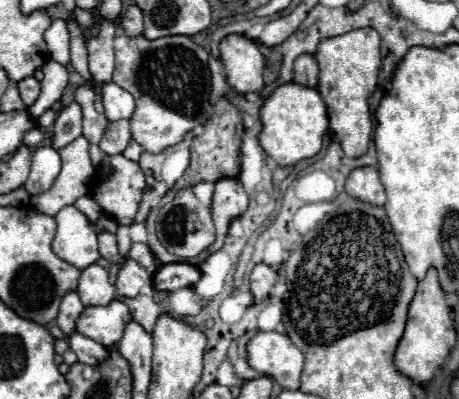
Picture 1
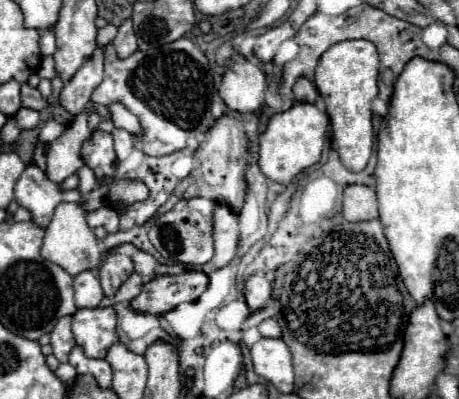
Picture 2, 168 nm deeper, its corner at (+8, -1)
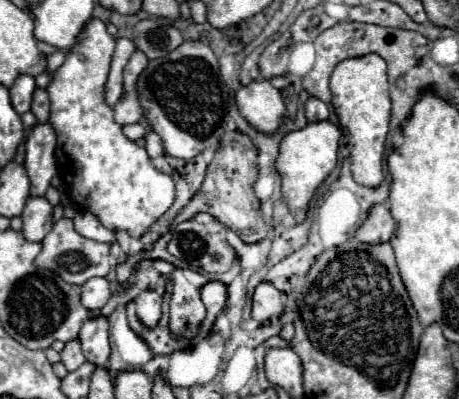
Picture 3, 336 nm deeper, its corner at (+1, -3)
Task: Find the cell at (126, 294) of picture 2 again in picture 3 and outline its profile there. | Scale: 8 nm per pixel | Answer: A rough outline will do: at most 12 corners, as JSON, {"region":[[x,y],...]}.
{"region":[[141,292],[133,302],[139,320],[153,328],[161,318],[161,294]]}

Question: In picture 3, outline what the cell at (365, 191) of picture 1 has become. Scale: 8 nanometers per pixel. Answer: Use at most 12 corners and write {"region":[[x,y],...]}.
{"region":[[375,204],[357,228],[359,242],[377,244],[393,236],[387,204]]}

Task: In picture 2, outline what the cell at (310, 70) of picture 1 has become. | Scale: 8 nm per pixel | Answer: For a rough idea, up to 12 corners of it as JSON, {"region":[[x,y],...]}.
{"region":[[308,78],[294,84],[296,102],[314,104],[318,92]]}

